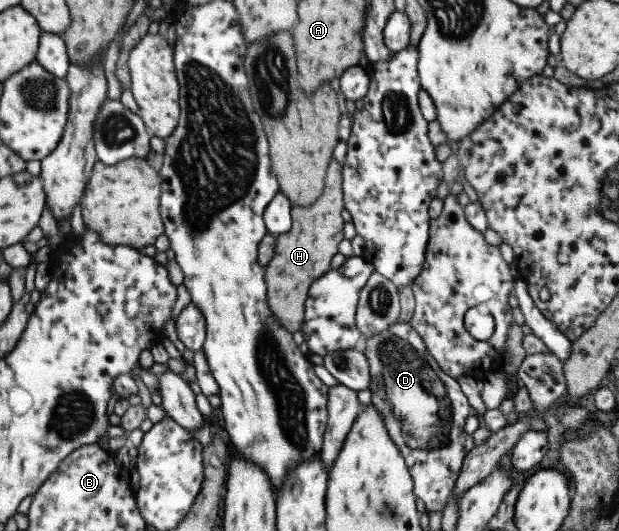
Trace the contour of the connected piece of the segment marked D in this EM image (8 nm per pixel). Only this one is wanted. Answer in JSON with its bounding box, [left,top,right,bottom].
[363,323,475,513]

